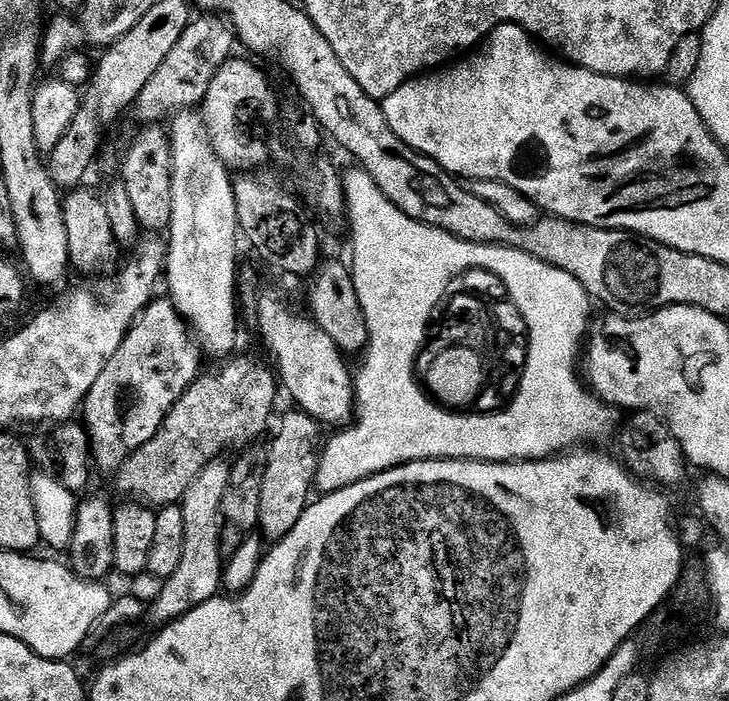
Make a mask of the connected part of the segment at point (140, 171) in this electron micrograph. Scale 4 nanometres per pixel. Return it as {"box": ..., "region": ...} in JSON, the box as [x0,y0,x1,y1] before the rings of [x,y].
{"box":[122,126,172,234],"region":[[[148,126],[132,140],[128,153],[124,156],[122,180],[130,194],[134,214],[137,215],[141,229],[152,234],[160,234],[171,222],[171,172],[172,154],[169,133],[160,126]]]}

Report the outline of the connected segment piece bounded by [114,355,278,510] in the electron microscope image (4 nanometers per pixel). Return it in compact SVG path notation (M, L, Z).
M252 356L229 359L217 372L201 374L178 398L162 422L158 434L146 442L115 473L116 488L133 501L159 510L180 504L186 490L206 465L221 459L223 452L235 453L255 445L268 428L276 408L278 376Z

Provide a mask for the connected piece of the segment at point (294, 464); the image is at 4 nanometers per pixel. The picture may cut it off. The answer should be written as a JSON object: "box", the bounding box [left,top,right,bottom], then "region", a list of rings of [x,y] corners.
{"box":[259,410,322,542],"region":[[[291,410],[280,420],[280,429],[276,432],[276,437],[272,440],[272,445],[267,445],[266,455],[268,458],[268,465],[266,466],[266,474],[262,478],[262,514],[260,515],[259,531],[262,533],[263,539],[268,542],[279,542],[282,538],[286,538],[286,534],[290,534],[290,530],[294,530],[294,526],[298,526],[298,518],[302,518],[302,514],[308,509],[310,497],[313,495],[314,485],[316,483],[316,466],[318,463],[318,449],[322,444],[322,436],[320,440],[320,432],[322,432],[321,425],[317,424],[313,416],[307,416],[303,410]]]}

